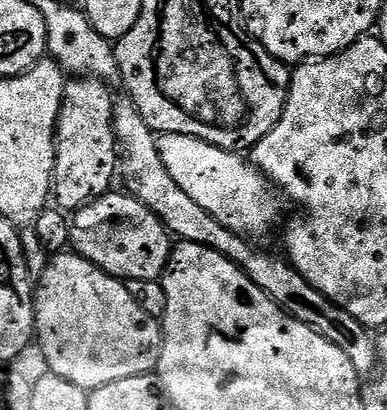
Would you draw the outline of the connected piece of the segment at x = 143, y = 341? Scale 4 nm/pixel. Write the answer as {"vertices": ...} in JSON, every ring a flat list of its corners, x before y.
{"vertices":[[64,252,54,255,38,275,34,296,37,346,39,342,43,349,46,369,61,376,61,380,69,380,69,384,77,384,77,388,90,392,117,380,151,374,158,367,159,348,163,345,160,323,150,318,141,304,133,300,120,279,109,276,80,254]]}

